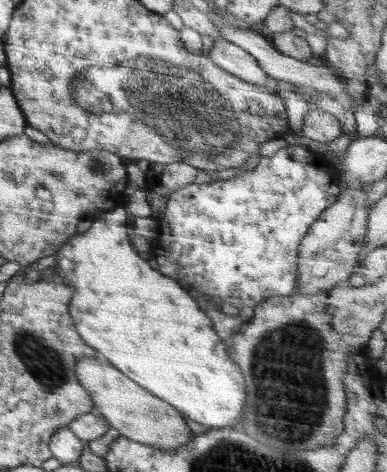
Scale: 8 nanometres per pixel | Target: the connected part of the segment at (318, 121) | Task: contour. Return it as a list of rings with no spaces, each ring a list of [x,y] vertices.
[[[313,107],[306,113],[301,130],[306,138],[321,143],[330,143],[342,135],[339,120],[326,111]]]

